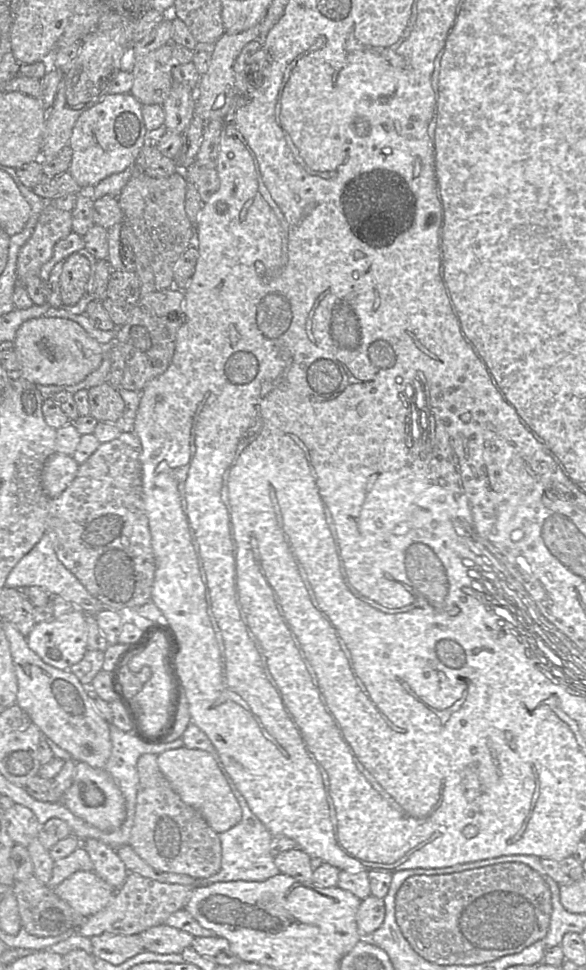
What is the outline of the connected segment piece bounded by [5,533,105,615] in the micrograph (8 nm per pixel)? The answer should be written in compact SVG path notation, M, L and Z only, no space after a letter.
M44 533L40 541L14 566L9 573L5 586L10 588L26 588L38 586L51 596L60 596L72 602L86 615L96 615L105 609L104 604L89 593L77 577L58 559L48 534Z

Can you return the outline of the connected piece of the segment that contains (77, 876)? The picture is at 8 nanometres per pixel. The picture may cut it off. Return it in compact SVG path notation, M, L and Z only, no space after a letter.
M77 871L62 881L54 892L76 912L89 917L105 908L116 890L94 871Z

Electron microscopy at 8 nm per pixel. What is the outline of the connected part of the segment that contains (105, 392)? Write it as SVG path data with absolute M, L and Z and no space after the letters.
M109 382L88 390L90 415L98 421L121 423L125 402Z

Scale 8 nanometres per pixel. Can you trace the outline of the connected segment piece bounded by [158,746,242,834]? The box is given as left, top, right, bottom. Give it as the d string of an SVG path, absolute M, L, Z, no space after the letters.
M185 746L170 749L158 755L158 765L180 798L197 810L215 832L220 834L240 822L241 806L209 752L201 749L189 749Z

